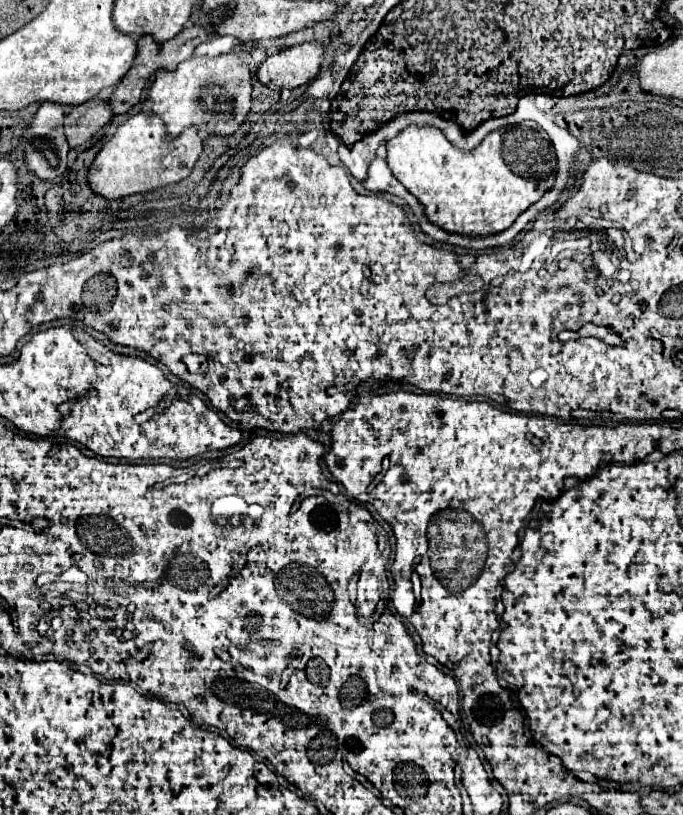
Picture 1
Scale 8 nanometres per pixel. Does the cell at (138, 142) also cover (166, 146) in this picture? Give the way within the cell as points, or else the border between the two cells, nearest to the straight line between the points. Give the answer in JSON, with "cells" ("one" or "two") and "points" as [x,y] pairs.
{"cells":"one","points":[[152,143]]}

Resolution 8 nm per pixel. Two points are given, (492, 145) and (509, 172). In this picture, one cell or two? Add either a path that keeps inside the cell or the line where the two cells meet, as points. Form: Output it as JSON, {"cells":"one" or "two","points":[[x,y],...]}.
{"cells":"one","points":[[506,173]]}

